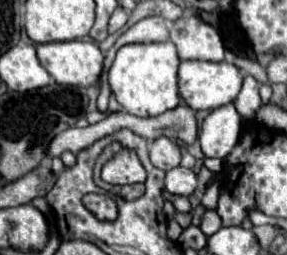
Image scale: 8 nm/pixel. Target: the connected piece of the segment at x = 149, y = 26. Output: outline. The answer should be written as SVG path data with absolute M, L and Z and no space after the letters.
M146 17L142 21L138 21L136 25L132 25L126 33L122 33L118 37L118 41L114 43L114 47L106 53L106 61L104 61L104 69L110 67L110 63L116 57L116 51L124 45L130 43L154 43L154 41L166 41L168 39L168 27L166 21L162 17Z

